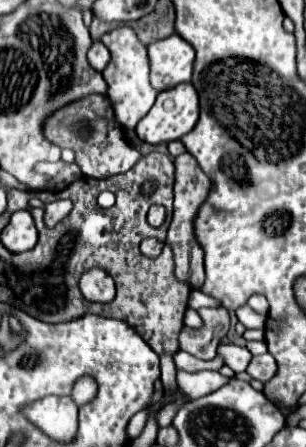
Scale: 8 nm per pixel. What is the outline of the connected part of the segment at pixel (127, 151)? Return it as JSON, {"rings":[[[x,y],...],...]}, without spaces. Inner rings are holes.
{"rings":[[[101,94],[85,96],[55,112],[45,122],[45,138],[53,144],[59,144],[61,148],[73,148],[77,152],[77,164],[81,166],[83,174],[91,178],[109,178],[123,174],[143,158],[143,154],[127,142],[121,124],[115,122],[109,98]]]}

